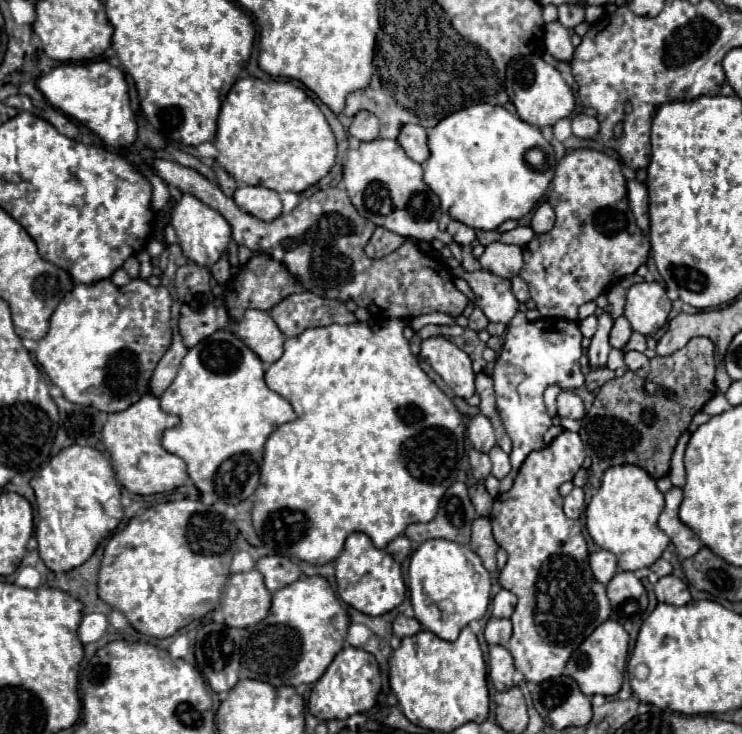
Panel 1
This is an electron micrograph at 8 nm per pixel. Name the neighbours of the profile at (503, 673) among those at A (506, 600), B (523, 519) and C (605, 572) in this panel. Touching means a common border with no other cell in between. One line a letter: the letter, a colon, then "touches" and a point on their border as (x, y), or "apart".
A: apart
B: touches (513, 659)
C: apart

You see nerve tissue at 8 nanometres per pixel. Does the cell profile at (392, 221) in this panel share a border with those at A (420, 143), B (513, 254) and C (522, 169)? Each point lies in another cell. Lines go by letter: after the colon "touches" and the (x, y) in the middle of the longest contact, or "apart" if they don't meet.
A: touches (406, 153)
B: apart
C: touches (432, 190)

